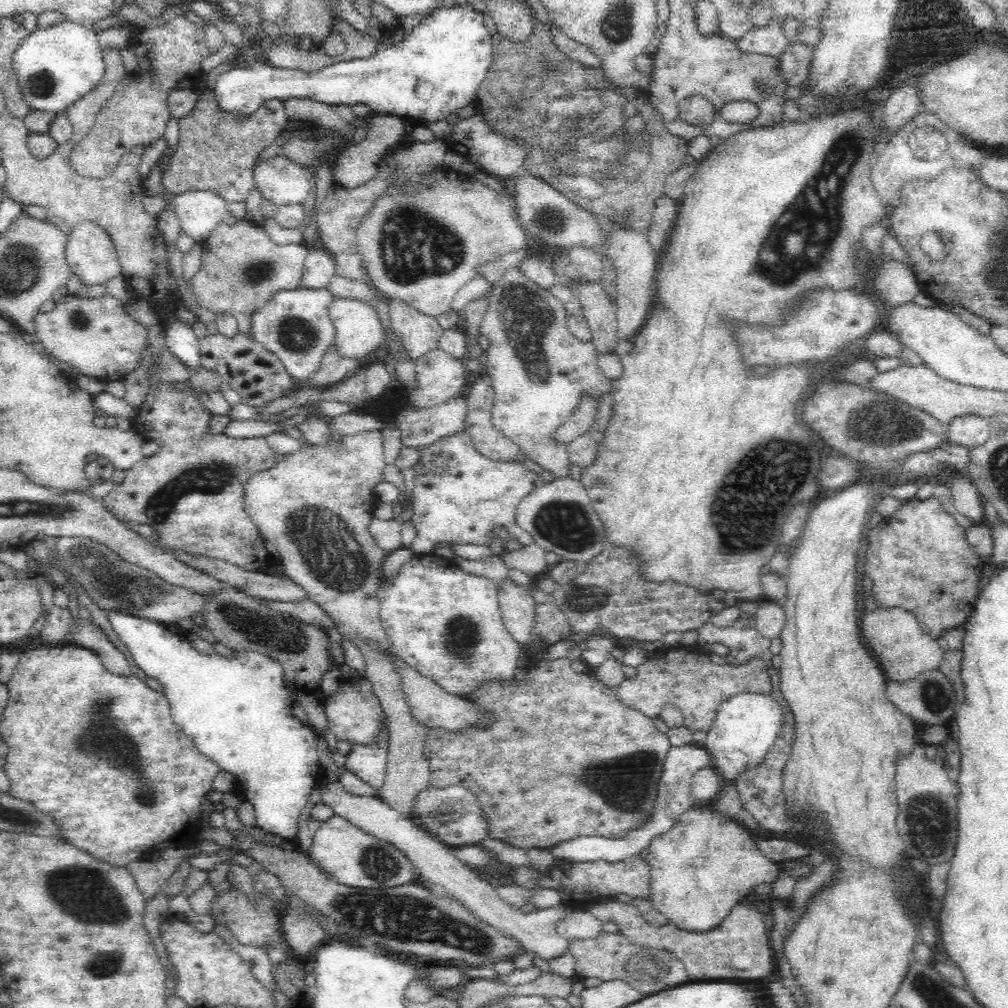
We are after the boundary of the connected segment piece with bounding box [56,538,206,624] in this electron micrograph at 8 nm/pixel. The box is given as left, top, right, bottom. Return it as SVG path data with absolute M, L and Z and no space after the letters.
M56 538L56 550L60 552L78 584L88 592L92 602L96 602L106 612L120 610L142 620L170 624L178 622L180 618L186 620L200 614L200 608L206 604L202 594L196 594L184 586L170 584L156 572L120 558L114 550L90 538Z

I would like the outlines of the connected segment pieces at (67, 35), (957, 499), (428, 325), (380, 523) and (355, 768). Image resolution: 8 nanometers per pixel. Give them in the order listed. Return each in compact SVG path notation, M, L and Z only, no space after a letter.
M66 20L46 30L34 30L14 52L14 70L20 90L32 110L62 114L104 80L106 62L98 34Z
M960 474L956 482L948 484L948 488L952 490L952 500L954 500L954 508L958 514L964 514L968 520L972 520L974 524L984 524L984 498L980 496L978 488L974 486L974 482L966 476Z
M390 298L388 306L392 328L396 334L400 334L400 340L412 362L418 362L428 352L440 348L440 338L446 330L436 316L424 316L420 310L398 298Z
M412 502L402 506L404 510L398 512L398 516L394 520L380 520L380 518L372 518L368 532L374 536L376 544L380 548L384 548L386 552L394 552L398 548L404 548L402 544L402 526L406 520L412 520L414 510L412 510Z
M380 728L372 744L364 746L356 744L352 746L352 752L346 756L346 768L374 790L380 790L386 778L388 750L390 750L388 740L390 740L388 728Z

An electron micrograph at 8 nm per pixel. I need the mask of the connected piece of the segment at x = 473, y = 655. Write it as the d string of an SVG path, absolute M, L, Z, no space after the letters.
M434 552L424 556L414 556L404 564L392 584L380 578L380 622L382 628L400 660L416 668L422 676L430 678L446 692L466 698L482 680L516 680L514 672L518 668L522 646L514 642L508 632L500 604L498 604L498 584L484 576L472 576L464 572L454 560L436 556Z

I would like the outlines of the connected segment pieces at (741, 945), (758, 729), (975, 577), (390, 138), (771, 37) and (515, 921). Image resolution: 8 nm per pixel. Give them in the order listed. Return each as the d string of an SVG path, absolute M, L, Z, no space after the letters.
M600 898L596 904L588 908L590 914L594 914L600 922L614 922L620 928L620 934L624 934L632 944L652 950L666 950L674 954L688 970L690 980L710 980L710 978L736 978L746 982L764 980L770 974L774 974L772 964L772 948L770 938L766 934L766 922L764 922L764 908L742 900L730 916L752 916L752 918L728 918L724 924L720 924L716 930L708 934L694 934L678 930L672 924L664 926L650 926L642 912L636 906L628 906L622 902L616 902L612 898Z
M740 692L720 702L704 742L704 748L710 752L710 756L716 758L714 762L720 778L736 782L736 776L740 776L740 772L758 766L764 760L766 752L772 748L776 734L780 732L782 720L784 718L780 704L776 704L772 696Z
M932 496L928 500L912 498L900 506L896 514L890 518L884 518L876 528L870 528L866 532L866 564L862 564L862 572L866 570L868 578L872 580L872 594L876 598L878 608L906 608L910 610L926 634L932 636L932 640L938 640L948 628L956 628L960 624L966 624L972 616L972 610L976 606L976 600L980 596L978 584L980 574L984 570L984 564L980 562L978 554L968 544L966 530L958 526L954 516L944 512L944 506Z
M374 114L368 122L368 136L360 142L360 144L348 144L336 158L334 158L334 166L332 166L332 180L334 184L352 190L358 188L366 182L370 182L382 166L382 158L400 142L400 138L404 136L404 120L402 116L388 116L388 114Z
M772 20L772 24L768 24L768 28L760 28L758 32L756 30L746 32L746 36L742 36L736 42L736 46L748 54L780 58L786 52L786 48L790 46L790 42L786 40L784 26L778 24L778 20Z
M340 780L322 786L322 804L328 804L336 816L350 820L350 824L358 826L360 830L374 836L376 840L388 842L394 848L398 848L398 852L402 852L414 864L414 868L418 868L422 882L424 880L432 882L434 890L460 900L464 906L468 906L468 910L472 910L472 914L476 914L476 918L480 918L480 922L488 922L492 928L496 928L504 936L510 936L516 942L520 942L524 952L530 952L546 962L568 952L570 942L556 932L556 924L562 918L570 916L572 908L560 904L560 906L548 908L544 912L524 914L522 908L504 904L504 900L498 898L498 894L496 894L498 888L494 888L490 882L482 880L478 874L474 874L474 870L470 870L466 864L458 862L452 856L452 846L438 842L434 834L430 834L428 830L418 826L418 822L412 822L410 818L402 816L400 812L394 812L392 808L388 808L388 804L384 804L378 796L368 798L368 796L356 796L352 792L346 792Z

